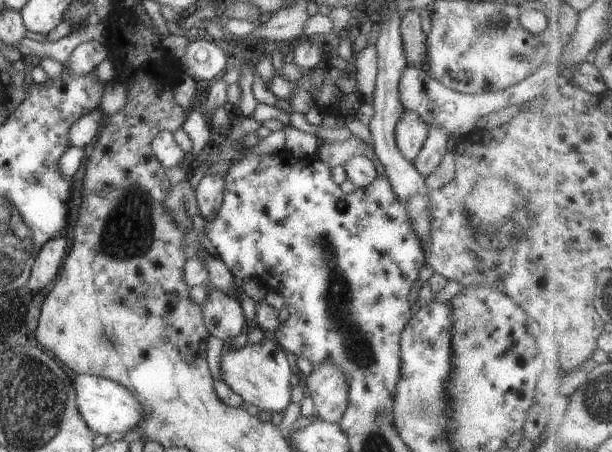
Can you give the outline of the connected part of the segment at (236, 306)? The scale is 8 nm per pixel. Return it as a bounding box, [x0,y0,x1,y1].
[201,280,248,341]

